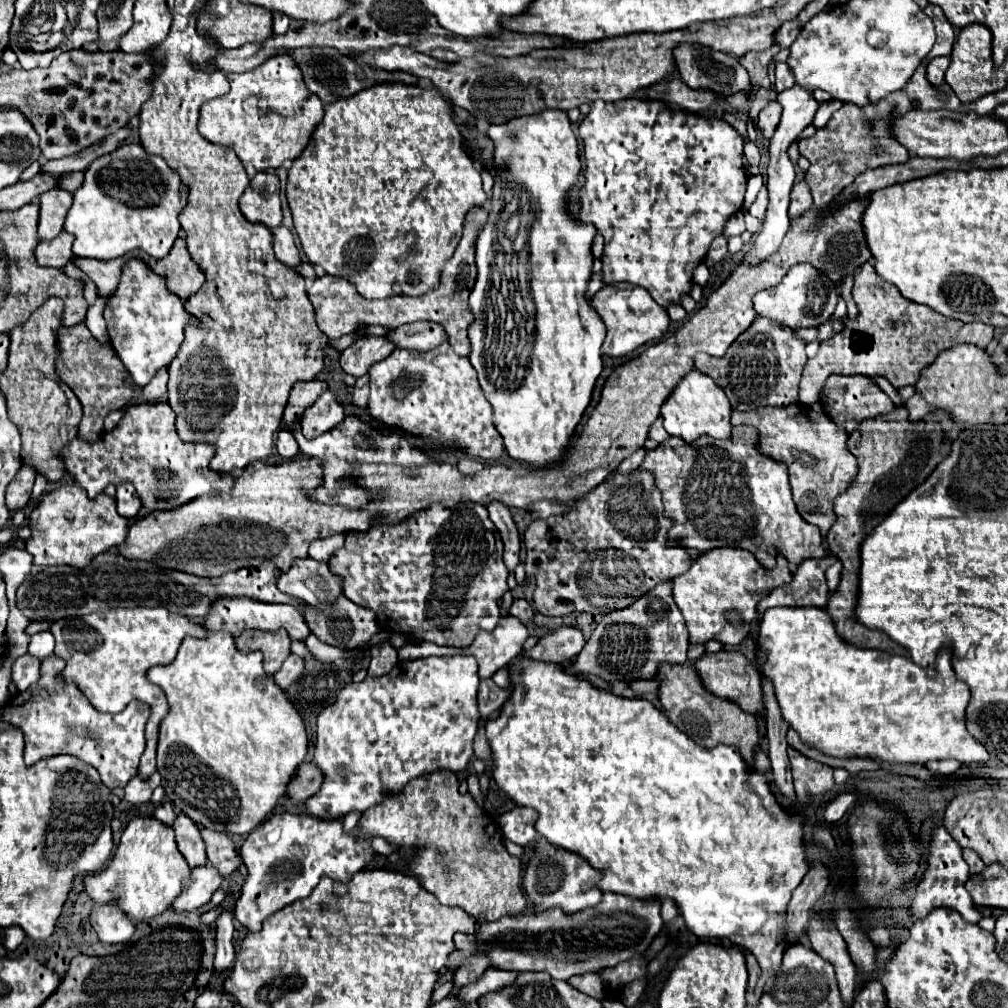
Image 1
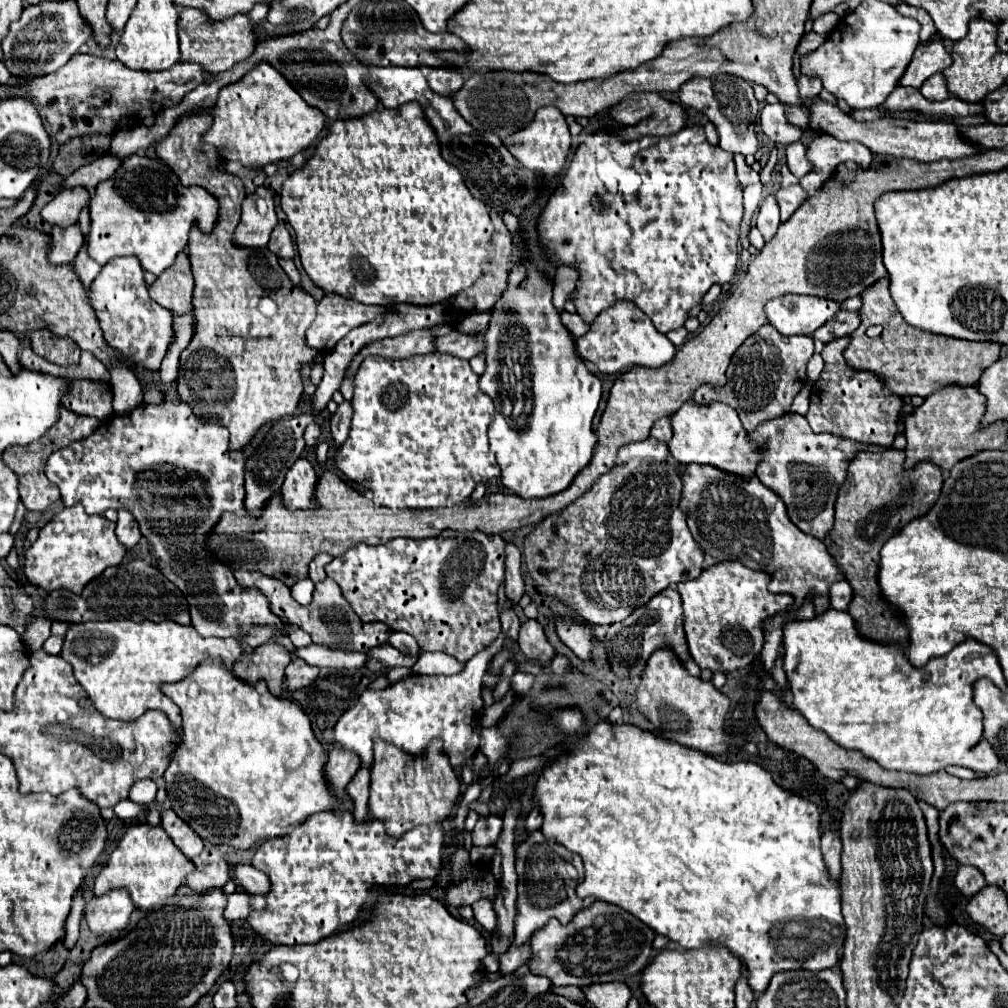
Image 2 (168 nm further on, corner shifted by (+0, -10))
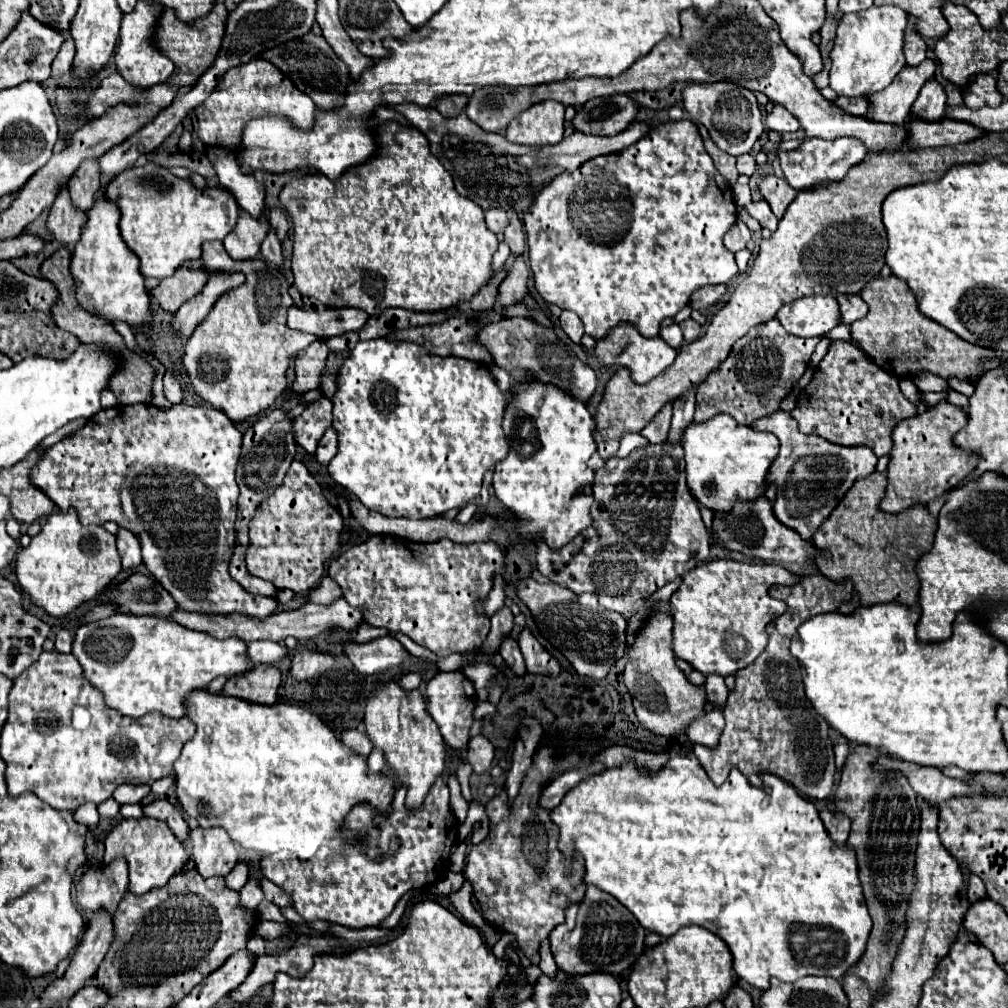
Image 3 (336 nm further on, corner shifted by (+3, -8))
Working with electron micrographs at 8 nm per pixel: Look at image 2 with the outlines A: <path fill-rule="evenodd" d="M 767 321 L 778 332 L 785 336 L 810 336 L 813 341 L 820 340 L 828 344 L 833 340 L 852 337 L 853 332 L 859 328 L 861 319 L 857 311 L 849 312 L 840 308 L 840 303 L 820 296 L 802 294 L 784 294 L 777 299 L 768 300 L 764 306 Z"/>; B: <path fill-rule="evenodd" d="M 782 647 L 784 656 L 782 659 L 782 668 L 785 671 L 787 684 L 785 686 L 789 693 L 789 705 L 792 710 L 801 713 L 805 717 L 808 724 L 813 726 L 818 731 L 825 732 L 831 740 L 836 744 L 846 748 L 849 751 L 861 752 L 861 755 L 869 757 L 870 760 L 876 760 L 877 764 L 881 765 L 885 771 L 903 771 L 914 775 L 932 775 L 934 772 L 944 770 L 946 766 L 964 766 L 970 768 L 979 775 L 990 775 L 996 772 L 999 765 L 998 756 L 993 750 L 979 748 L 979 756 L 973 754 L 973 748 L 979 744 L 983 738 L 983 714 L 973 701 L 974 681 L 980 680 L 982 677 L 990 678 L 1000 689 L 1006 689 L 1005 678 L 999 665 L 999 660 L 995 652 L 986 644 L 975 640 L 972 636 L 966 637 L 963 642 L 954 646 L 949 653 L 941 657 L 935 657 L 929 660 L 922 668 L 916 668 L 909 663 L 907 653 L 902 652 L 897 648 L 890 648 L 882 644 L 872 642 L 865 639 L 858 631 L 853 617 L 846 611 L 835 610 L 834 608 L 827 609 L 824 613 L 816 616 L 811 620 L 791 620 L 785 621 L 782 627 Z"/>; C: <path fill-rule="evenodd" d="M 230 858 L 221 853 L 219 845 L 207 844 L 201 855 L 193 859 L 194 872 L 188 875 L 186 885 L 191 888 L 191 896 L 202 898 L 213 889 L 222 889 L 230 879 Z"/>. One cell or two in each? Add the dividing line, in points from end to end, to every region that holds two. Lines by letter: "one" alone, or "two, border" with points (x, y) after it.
A: two, border (840, 308), (825, 321), (810, 337)
B: one
C: one

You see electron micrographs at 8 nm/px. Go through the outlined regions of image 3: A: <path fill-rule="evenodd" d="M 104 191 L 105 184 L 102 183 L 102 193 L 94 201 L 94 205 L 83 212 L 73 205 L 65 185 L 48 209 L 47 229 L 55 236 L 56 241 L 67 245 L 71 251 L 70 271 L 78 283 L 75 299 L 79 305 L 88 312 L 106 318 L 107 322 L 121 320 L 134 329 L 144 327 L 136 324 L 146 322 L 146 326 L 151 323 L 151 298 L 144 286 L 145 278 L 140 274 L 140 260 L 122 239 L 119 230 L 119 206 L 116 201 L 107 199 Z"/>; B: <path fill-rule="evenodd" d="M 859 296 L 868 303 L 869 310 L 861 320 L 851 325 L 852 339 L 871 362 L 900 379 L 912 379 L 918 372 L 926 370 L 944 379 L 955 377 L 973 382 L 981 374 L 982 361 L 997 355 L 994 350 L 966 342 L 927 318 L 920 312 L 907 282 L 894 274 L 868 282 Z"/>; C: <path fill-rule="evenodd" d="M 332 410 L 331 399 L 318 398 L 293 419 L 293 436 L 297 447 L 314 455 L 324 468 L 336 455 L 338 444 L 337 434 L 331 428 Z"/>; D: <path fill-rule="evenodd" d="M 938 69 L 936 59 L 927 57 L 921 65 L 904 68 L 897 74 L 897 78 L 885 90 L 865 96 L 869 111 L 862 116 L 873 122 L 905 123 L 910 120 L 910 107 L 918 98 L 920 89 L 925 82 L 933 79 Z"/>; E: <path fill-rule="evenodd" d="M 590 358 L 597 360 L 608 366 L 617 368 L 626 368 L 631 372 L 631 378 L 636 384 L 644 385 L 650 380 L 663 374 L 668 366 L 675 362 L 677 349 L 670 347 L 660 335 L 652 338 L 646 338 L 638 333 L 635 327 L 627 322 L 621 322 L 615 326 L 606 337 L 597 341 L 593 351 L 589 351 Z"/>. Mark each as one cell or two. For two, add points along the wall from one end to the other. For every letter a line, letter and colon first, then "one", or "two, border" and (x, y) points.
A: two, border (86, 212), (80, 236), (70, 250)
B: one
C: two, border (330, 428), (328, 427), (317, 441), (313, 454)
D: one
E: one

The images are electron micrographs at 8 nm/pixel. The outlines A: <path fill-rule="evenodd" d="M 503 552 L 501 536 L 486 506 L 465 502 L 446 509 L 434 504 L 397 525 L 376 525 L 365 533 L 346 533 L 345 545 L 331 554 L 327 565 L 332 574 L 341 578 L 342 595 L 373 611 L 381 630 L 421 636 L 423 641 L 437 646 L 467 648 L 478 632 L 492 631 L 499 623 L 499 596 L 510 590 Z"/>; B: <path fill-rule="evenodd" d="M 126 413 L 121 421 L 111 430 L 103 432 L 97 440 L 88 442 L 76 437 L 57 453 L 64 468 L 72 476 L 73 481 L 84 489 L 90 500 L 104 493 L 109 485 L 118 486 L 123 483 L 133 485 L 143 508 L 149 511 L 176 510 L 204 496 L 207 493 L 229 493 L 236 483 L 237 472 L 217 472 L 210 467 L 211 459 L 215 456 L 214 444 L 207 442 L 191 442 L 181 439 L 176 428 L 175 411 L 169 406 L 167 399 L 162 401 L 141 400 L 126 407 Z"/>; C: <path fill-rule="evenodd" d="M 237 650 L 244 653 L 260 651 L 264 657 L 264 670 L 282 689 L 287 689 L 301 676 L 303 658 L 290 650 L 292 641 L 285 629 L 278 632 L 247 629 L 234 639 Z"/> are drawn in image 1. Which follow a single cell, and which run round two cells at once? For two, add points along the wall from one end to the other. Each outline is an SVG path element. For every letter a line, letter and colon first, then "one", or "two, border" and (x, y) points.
A: one
B: one
C: two, border (290, 653), (280, 665), (273, 676)

